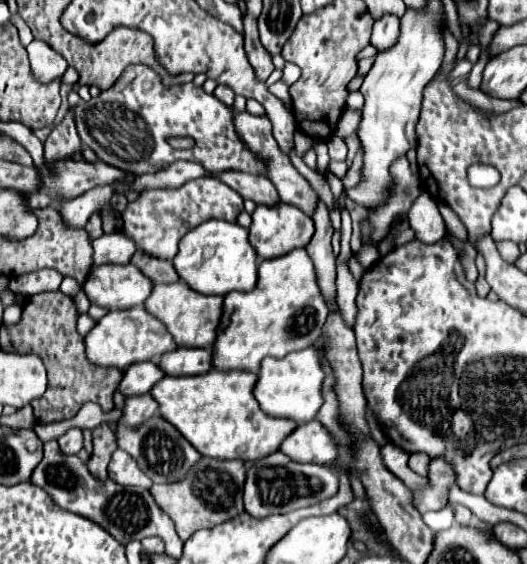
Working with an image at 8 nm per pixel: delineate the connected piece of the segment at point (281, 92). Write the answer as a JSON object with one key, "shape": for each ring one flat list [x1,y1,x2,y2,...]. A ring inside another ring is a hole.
{"shape":[[278,81,278,83,270,85,268,91,270,91,274,97,278,97,278,99,284,103,284,107,288,107,288,111,292,111,292,99,290,99,290,93,288,93,288,85,284,85,282,81]]}

